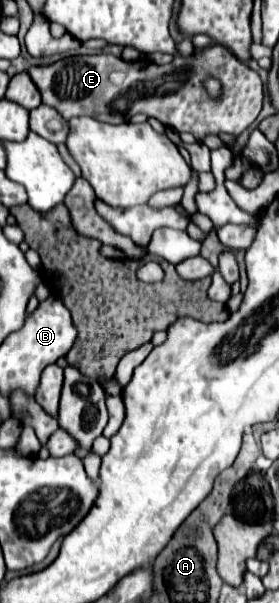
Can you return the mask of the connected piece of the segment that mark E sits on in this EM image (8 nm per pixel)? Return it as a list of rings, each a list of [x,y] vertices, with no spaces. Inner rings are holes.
[[[211,45],[203,51],[191,53],[189,57],[177,55],[169,65],[157,65],[149,59],[129,63],[123,61],[121,57],[99,53],[99,55],[71,55],[51,65],[29,67],[27,73],[41,91],[43,103],[55,107],[67,121],[71,117],[87,115],[103,123],[125,123],[129,121],[131,115],[145,113],[147,117],[159,119],[163,125],[175,127],[179,133],[183,131],[193,133],[197,141],[203,141],[207,133],[241,135],[241,131],[247,129],[257,119],[263,105],[263,81],[257,75],[257,71],[241,63],[227,47],[221,45]],[[205,77],[217,77],[217,81],[221,81],[221,101],[213,101],[213,97],[205,93]]]

